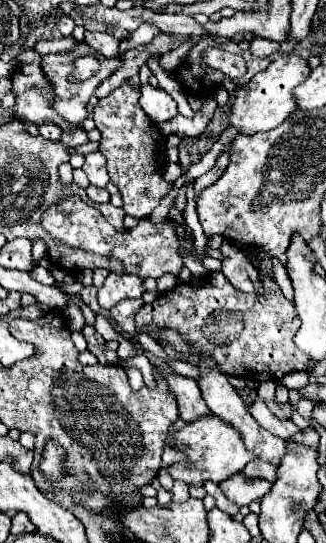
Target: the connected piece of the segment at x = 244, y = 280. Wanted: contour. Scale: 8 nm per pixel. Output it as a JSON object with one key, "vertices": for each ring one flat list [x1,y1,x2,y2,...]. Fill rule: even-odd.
{"vertices":[[227,239,223,241,221,253,225,255,223,261,223,275,241,291,247,293,255,293,261,295,263,287,261,287,261,277,259,271,249,263,243,247,239,243,229,243]]}

